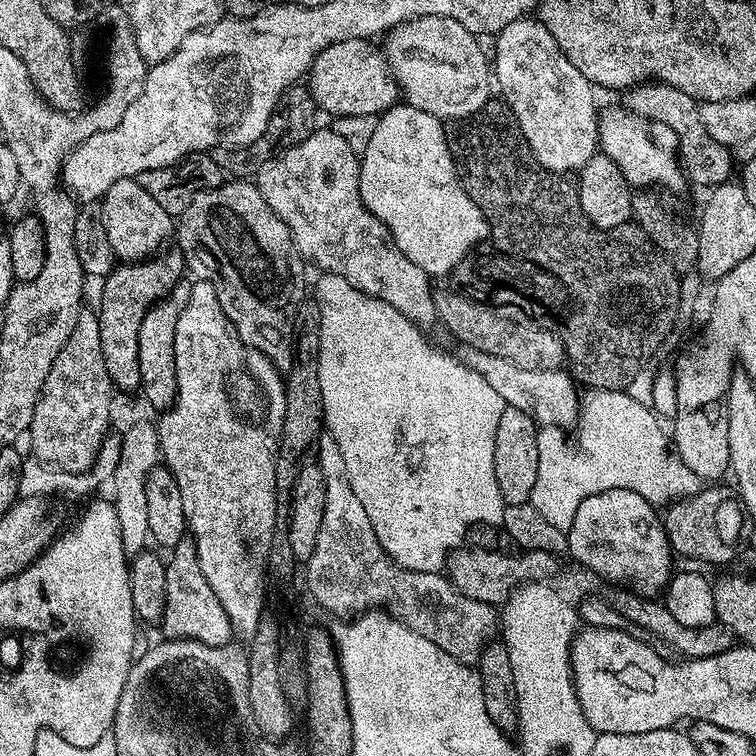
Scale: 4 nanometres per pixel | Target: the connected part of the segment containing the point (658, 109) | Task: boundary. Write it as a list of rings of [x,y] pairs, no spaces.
[[[645,82],[636,84],[627,89],[626,107],[634,114],[638,114],[647,120],[662,122],[662,126],[670,126],[676,135],[676,146],[680,157],[680,166],[684,170],[684,175],[689,181],[696,184],[708,184],[715,186],[724,184],[732,176],[732,156],[734,160],[733,149],[727,148],[722,142],[714,142],[700,121],[700,104],[690,94],[682,94],[669,84],[659,82]]]

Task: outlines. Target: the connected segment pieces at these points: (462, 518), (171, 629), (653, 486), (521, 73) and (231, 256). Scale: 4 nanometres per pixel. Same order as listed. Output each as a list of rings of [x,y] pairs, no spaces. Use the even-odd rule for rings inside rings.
[[[341,276],[319,277],[314,299],[321,308],[321,350],[318,358],[318,379],[322,388],[324,403],[324,423],[327,435],[338,442],[342,450],[342,458],[346,458],[346,470],[350,474],[350,484],[354,493],[358,494],[367,517],[378,536],[382,550],[395,564],[410,571],[440,570],[447,565],[450,553],[461,547],[468,535],[468,528],[475,524],[503,525],[504,509],[502,490],[498,490],[498,478],[494,474],[494,434],[498,430],[498,418],[502,418],[505,402],[502,397],[463,359],[451,356],[440,348],[432,348],[432,344],[423,336],[421,325],[407,320],[394,306],[382,302],[377,296],[368,296],[362,290],[350,286]]]
[[[192,538],[180,540],[171,549],[170,559],[166,563],[166,606],[162,627],[163,635],[170,640],[197,640],[206,646],[223,646],[233,639],[230,618],[220,605],[218,594],[210,588],[206,574],[202,574],[196,543]]]
[[[605,388],[602,393],[588,396],[584,419],[575,425],[574,431],[580,436],[604,436],[604,444],[575,444],[564,437],[563,427],[540,428],[538,479],[530,502],[558,530],[568,533],[582,501],[606,490],[634,490],[653,506],[668,506],[700,491],[700,477],[682,462],[660,416],[644,400],[643,404],[630,393]]]
[[[525,18],[510,22],[495,37],[494,80],[501,88],[502,99],[514,114],[516,125],[522,130],[534,158],[541,166],[551,172],[576,174],[590,158],[598,155],[600,147],[600,112],[596,108],[597,89],[579,70],[562,54],[554,34],[538,18]]]
[[[236,178],[220,184],[214,190],[198,194],[194,202],[190,202],[190,206],[180,213],[174,228],[174,240],[184,256],[187,271],[196,280],[205,280],[215,286],[218,302],[222,302],[222,310],[226,318],[230,318],[234,330],[238,330],[242,342],[266,354],[277,368],[288,370],[293,358],[290,345],[294,337],[295,312],[300,309],[306,296],[306,261],[296,248],[286,222],[282,222],[277,212],[270,210],[266,198],[262,198],[255,183]]]

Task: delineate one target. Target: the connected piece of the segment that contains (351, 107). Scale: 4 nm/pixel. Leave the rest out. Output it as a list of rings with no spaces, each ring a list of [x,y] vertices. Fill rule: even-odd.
[[[350,38],[346,42],[334,42],[326,46],[314,58],[312,67],[306,73],[306,87],[312,94],[312,101],[316,104],[321,113],[329,112],[329,117],[353,116],[362,114],[363,116],[379,117],[381,112],[387,112],[398,100],[398,89],[392,73],[388,70],[388,62],[384,59],[384,53],[379,47],[376,48],[371,39],[359,40]]]

